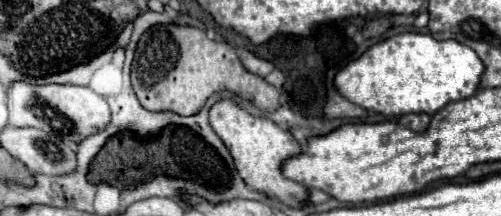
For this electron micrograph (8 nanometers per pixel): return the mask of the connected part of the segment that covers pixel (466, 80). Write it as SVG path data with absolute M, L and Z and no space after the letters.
M400 33L368 47L336 77L336 91L348 101L386 117L404 113L434 115L450 101L460 101L478 91L484 65L478 55L458 41L436 41L430 33Z

